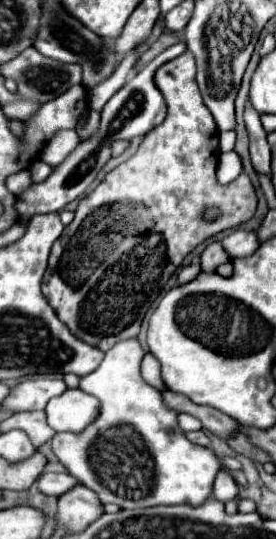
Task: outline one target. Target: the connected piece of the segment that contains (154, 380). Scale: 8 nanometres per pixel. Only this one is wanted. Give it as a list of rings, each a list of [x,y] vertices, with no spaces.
[[[148,352],[146,356],[144,356],[144,360],[142,360],[142,378],[150,384],[150,386],[154,386],[156,390],[164,390],[166,388],[166,384],[164,384],[164,380],[160,378],[160,362]]]

